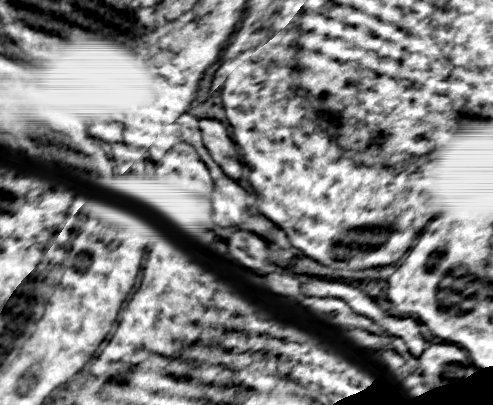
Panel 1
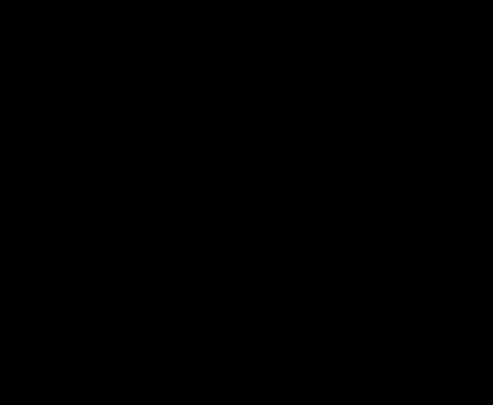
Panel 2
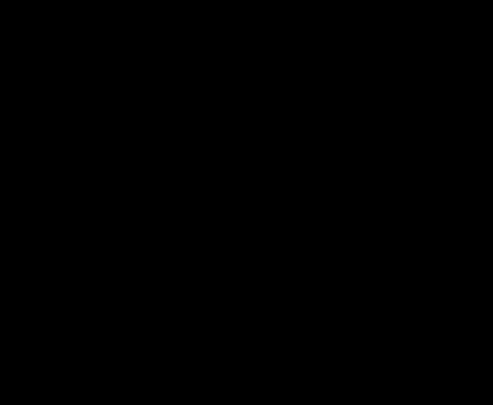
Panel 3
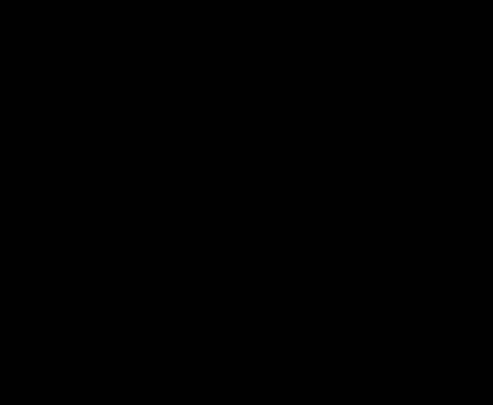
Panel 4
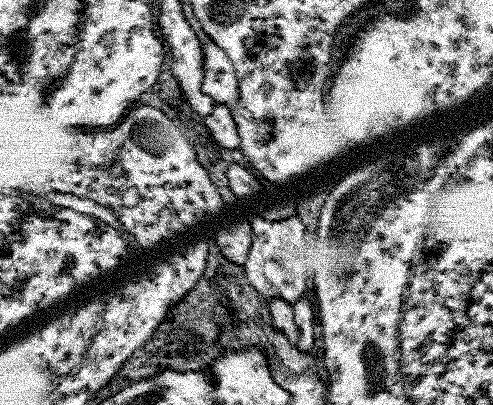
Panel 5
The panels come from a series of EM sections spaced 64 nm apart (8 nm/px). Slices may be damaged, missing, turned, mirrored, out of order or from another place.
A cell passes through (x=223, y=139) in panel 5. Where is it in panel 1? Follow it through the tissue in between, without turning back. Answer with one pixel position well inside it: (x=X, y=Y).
(x=277, y=282)

